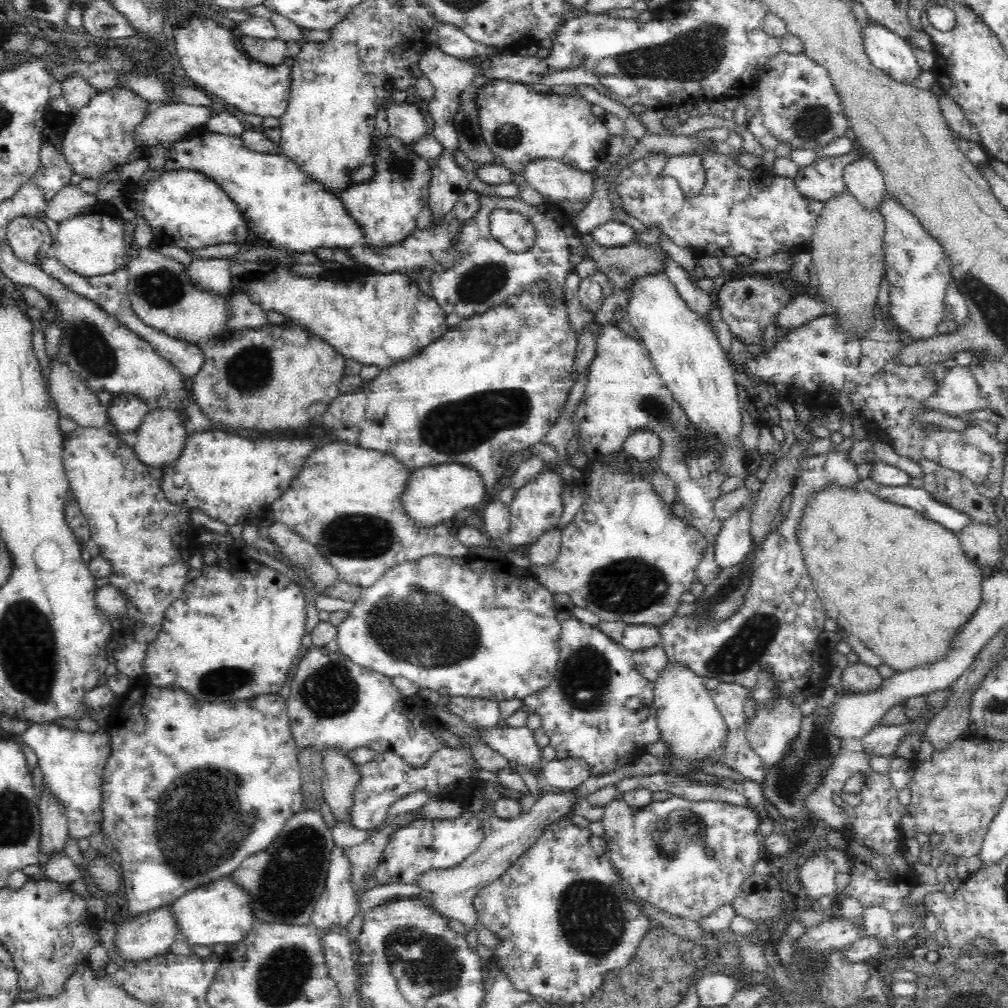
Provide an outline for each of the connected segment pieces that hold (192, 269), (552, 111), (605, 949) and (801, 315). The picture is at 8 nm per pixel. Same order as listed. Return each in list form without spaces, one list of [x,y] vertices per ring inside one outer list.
[[[196,258],[188,264],[187,274],[192,283],[216,292],[219,296],[229,295],[231,286],[230,267],[228,258]]]
[[[492,80],[485,86],[478,86],[477,96],[475,104],[477,104],[477,121],[479,124],[479,131],[483,137],[483,141],[487,144],[487,147],[492,151],[492,154],[497,159],[497,164],[505,166],[508,170],[511,170],[513,174],[522,175],[524,168],[528,166],[532,160],[542,159],[556,159],[562,161],[564,164],[570,165],[579,171],[586,171],[589,173],[597,173],[601,170],[606,163],[602,165],[602,159],[606,152],[607,138],[609,137],[608,127],[603,123],[601,117],[595,116],[590,109],[591,104],[582,96],[566,96],[553,93],[540,93],[530,88],[529,85],[523,85],[520,83],[514,83],[507,80]]]
[[[567,816],[558,820],[557,823],[550,824],[544,834],[540,836],[540,839],[523,856],[520,856],[518,860],[512,863],[510,868],[502,876],[498,877],[498,880],[490,882],[490,884],[478,891],[474,899],[477,922],[482,922],[485,928],[494,932],[497,940],[500,940],[500,943],[495,946],[494,962],[510,979],[514,989],[532,994],[534,999],[539,1001],[546,1000],[549,1003],[557,1003],[561,1006],[564,1006],[564,1004],[584,1004],[585,1001],[590,1000],[598,992],[607,971],[615,972],[624,968],[632,960],[636,947],[640,944],[642,937],[653,927],[654,923],[638,905],[632,903],[632,900],[629,899],[629,892],[624,882],[618,878],[618,874],[612,868],[610,858],[608,844],[602,837],[591,833],[588,827],[578,827]]]
[[[806,294],[795,297],[788,306],[782,306],[774,317],[773,324],[782,332],[790,333],[822,315],[823,306],[818,302],[818,294],[814,297],[808,297]]]

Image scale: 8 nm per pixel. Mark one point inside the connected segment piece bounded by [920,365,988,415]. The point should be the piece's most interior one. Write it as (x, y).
(959, 392)

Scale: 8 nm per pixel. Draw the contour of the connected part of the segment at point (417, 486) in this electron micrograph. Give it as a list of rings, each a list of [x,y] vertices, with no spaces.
[[[439,464],[411,471],[400,493],[402,511],[416,528],[434,528],[450,523],[461,510],[474,507],[488,492],[483,489],[481,478],[463,464]]]

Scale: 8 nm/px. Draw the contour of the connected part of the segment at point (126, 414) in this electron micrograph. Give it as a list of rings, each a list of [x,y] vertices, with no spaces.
[[[120,393],[111,398],[108,407],[110,424],[115,433],[134,432],[150,411],[146,402],[130,393]]]

